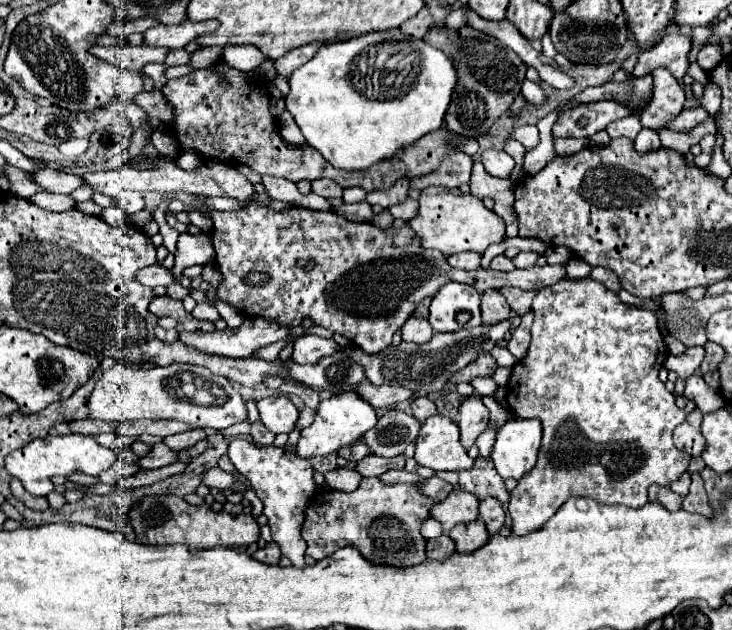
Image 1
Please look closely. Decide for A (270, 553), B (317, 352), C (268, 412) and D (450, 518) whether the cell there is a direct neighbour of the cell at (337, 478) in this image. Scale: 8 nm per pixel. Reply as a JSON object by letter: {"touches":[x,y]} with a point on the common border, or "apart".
{"A":"apart","B":"apart","C":"apart","D":"apart"}

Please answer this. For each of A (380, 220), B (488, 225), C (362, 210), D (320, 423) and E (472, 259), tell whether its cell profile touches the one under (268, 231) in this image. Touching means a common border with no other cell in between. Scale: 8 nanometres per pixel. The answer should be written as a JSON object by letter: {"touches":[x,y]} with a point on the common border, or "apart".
{"A":{"touches":[379,227]},"B":{"touches":[421,245]},"C":{"touches":[350,219]},"D":"apart","E":{"touches":[460,268]}}

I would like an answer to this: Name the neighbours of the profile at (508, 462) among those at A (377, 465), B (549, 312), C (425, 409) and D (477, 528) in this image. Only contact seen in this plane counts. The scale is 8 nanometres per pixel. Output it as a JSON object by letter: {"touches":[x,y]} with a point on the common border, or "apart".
{"A":"apart","B":{"touches":[540,439]},"C":"apart","D":"apart"}

